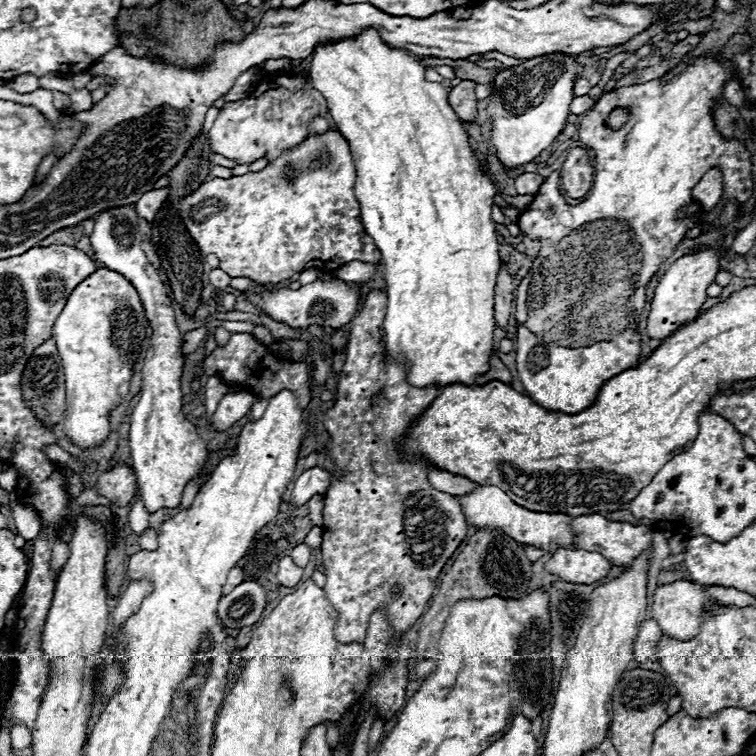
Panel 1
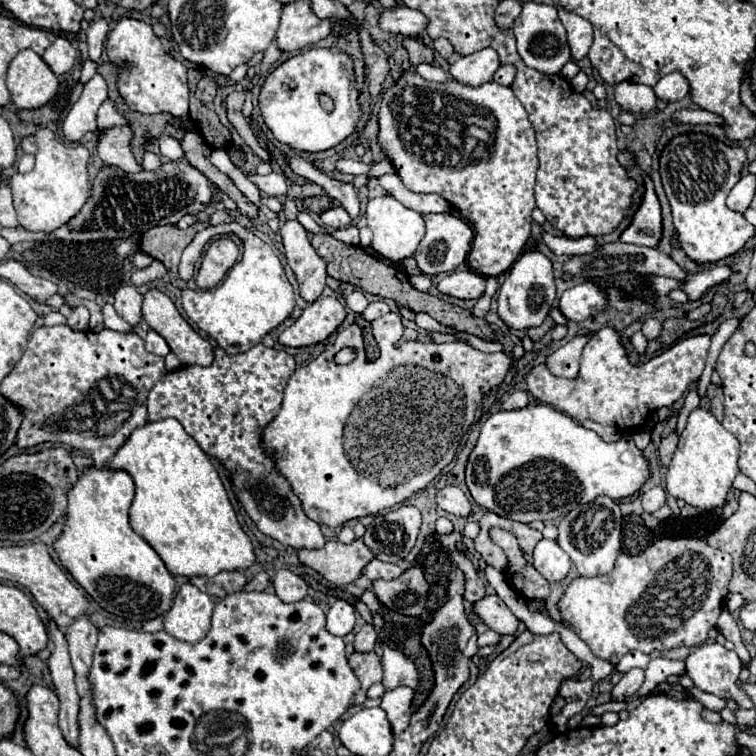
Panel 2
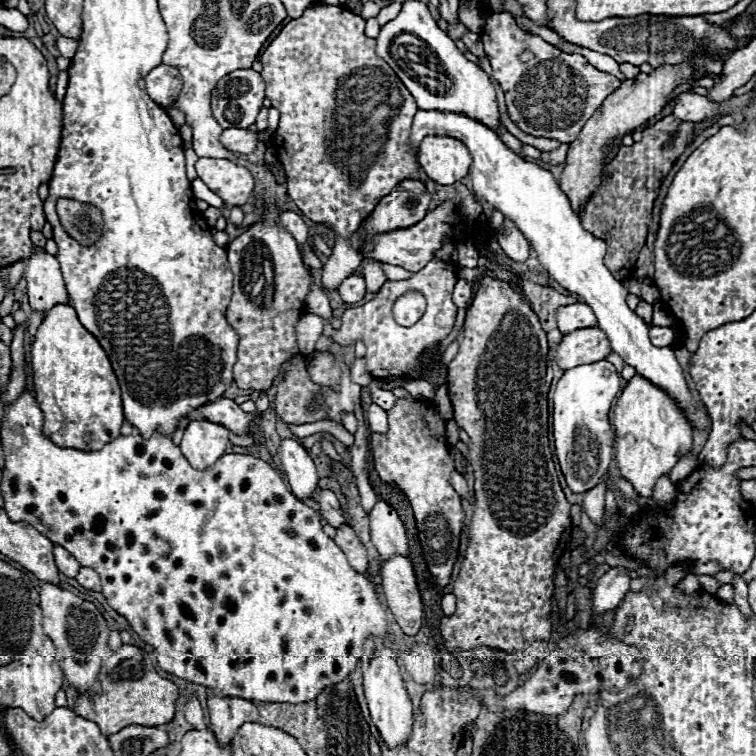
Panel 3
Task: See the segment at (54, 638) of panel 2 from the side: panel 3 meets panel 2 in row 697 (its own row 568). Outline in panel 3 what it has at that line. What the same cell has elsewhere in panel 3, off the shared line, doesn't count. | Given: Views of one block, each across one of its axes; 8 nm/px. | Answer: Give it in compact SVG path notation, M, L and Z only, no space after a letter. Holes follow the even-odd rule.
M54 546L54 560L56 560L56 566L58 566L58 570L60 570L62 574L66 574L66 576L70 576L70 578L76 576L80 564L78 564L78 562L72 558L72 554L66 552L62 546Z

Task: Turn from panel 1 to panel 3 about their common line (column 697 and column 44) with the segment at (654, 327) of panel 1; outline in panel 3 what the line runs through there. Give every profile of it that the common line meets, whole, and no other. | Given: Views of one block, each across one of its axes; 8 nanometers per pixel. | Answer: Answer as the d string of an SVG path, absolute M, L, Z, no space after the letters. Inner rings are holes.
M38 252L24 262L28 264L26 266L28 302L34 312L46 314L56 304L72 302L60 274L60 264L52 254Z

